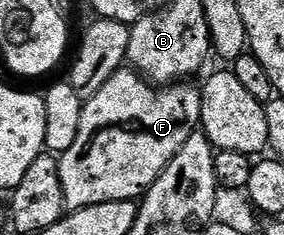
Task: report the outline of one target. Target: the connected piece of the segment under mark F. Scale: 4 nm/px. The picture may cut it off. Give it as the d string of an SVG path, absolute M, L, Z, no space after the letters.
M135 70L115 72L98 94L84 101L78 138L59 157L65 205L75 210L113 198L143 197L186 138L197 131L201 114L200 88L192 82L155 88Z

